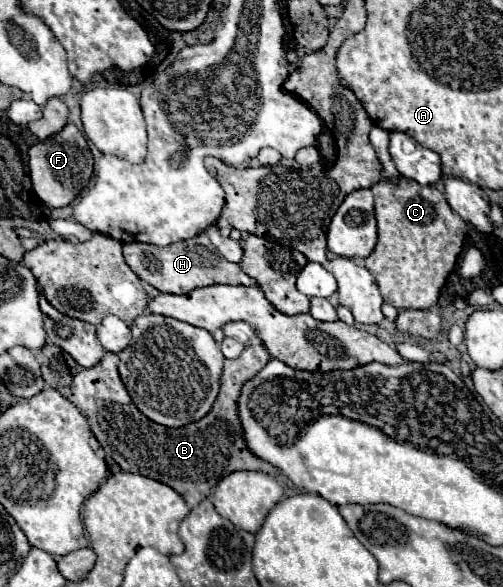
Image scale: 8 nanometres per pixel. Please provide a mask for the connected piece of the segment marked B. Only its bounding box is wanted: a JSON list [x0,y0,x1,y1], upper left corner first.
[69,344,277,508]

